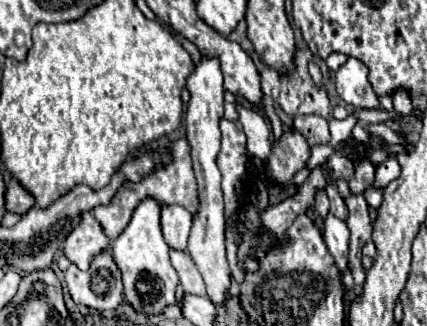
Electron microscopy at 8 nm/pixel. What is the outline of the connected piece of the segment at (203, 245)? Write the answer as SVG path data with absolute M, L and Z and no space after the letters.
M202 58L196 70L188 76L186 82L192 98L186 112L186 140L190 144L190 158L192 170L198 182L198 208L194 214L194 226L188 240L188 252L196 262L204 282L208 296L214 304L224 304L226 290L230 286L230 266L226 260L226 244L224 244L224 194L220 188L220 170L216 164L216 156L220 152L220 120L224 116L224 86L222 86L222 72L218 60Z

